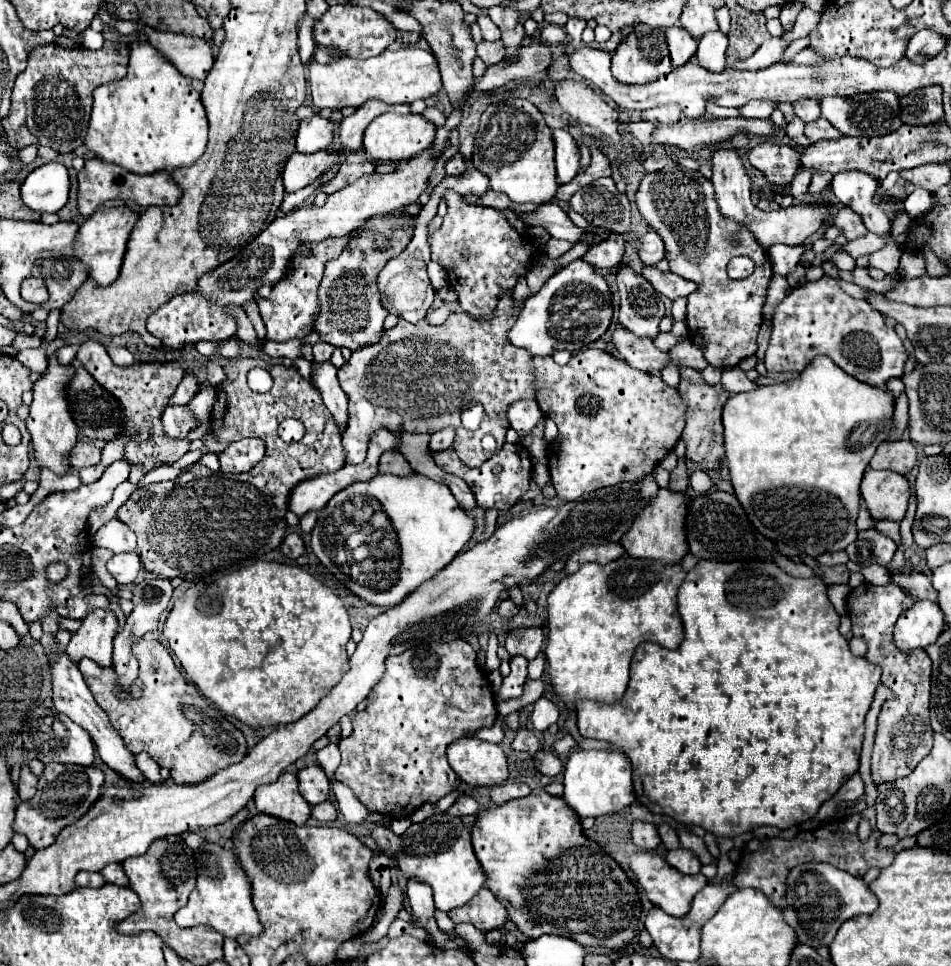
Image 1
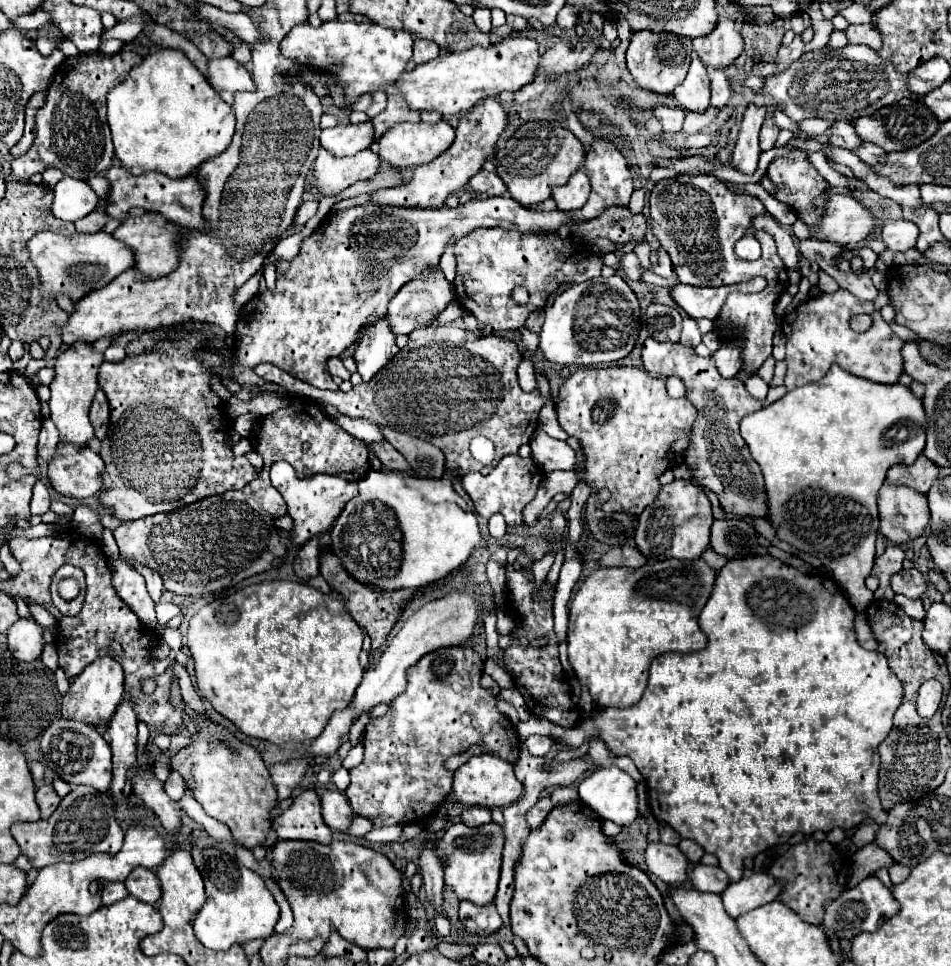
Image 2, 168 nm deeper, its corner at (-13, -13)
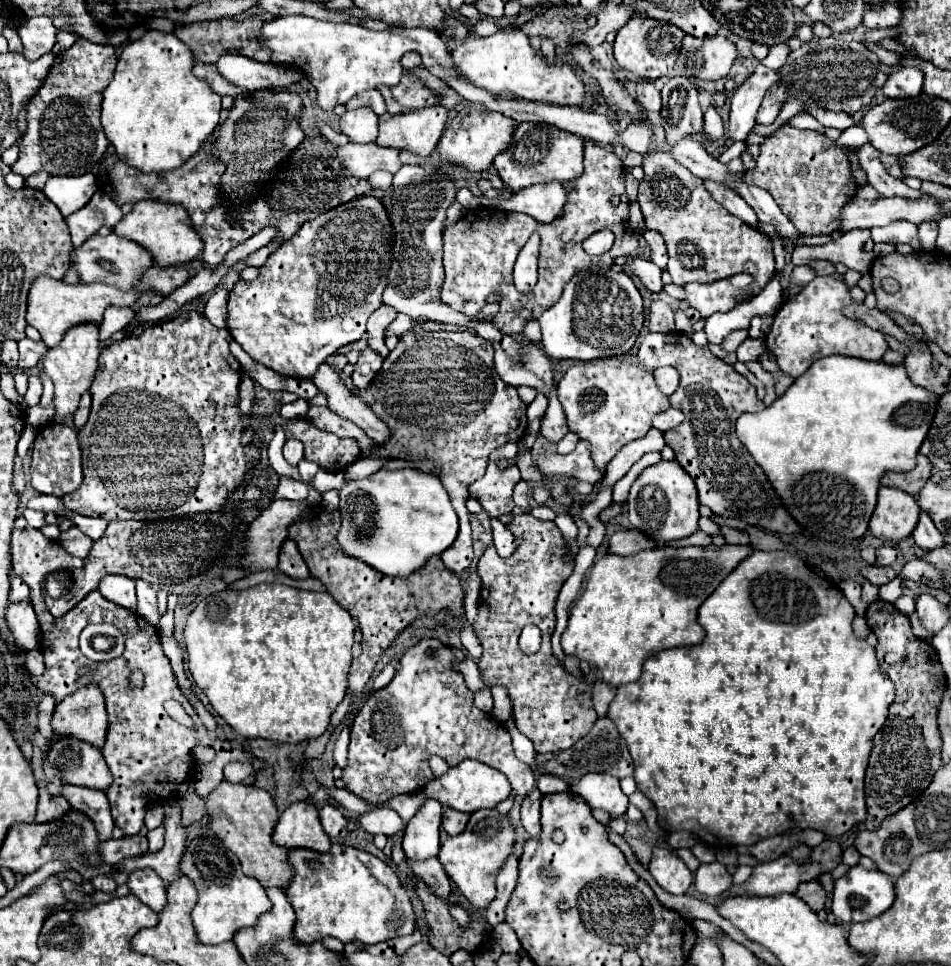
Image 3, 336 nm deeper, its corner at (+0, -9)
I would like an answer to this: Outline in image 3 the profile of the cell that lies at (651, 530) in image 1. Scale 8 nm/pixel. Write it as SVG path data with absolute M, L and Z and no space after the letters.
M659 461L647 467L631 487L629 499L629 521L633 529L639 529L645 537L653 539L659 547L669 541L679 541L693 535L699 527L699 497L693 479L679 467L677 461Z

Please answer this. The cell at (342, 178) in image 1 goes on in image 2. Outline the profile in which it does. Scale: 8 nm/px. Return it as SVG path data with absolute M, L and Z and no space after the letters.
M304 201L304 203L298 207L296 215L294 215L292 227L302 227L302 225L306 225L306 221L308 221L310 217L314 217L314 215L316 215L316 201Z

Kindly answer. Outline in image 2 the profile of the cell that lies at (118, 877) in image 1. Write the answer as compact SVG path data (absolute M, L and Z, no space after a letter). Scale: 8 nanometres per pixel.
M136 867L124 881L126 889L130 891L132 897L144 901L144 903L150 903L150 905L156 905L162 897L162 891L160 891L160 879L156 875L156 871L150 871L146 867Z

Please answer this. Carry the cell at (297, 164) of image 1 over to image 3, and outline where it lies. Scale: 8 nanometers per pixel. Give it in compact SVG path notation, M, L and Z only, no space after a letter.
M347 143L333 151L333 159L339 159L341 167L357 179L367 179L377 169L387 169L391 173L397 173L401 167L397 155L399 155L397 149L379 147L375 143L367 145Z

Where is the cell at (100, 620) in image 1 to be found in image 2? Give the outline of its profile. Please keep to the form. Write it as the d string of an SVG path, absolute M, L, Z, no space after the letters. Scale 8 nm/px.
M98 657L78 679L72 681L70 691L62 699L61 715L64 719L72 721L84 721L88 725L108 725L118 703L122 701L124 693L124 671L120 663L116 663L112 657Z

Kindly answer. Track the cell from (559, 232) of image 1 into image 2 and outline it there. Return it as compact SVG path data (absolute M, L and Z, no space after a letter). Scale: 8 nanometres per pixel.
M626 253L620 257L620 263L622 263L622 269L628 277L632 277L632 281L642 281L642 273L644 273L644 267L640 265L640 259L636 257L636 253Z

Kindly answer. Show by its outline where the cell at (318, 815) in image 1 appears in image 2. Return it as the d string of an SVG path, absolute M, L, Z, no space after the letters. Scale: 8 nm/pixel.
M356 815L354 821L352 821L352 825L350 825L350 829L348 829L348 835L350 837L364 837L372 829L374 829L374 823L370 819L366 819L362 815Z

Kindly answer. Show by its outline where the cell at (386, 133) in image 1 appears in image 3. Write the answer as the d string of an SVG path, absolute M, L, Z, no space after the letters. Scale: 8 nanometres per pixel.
M441 105L393 115L379 121L379 137L375 143L429 157L443 135L445 121L447 109Z

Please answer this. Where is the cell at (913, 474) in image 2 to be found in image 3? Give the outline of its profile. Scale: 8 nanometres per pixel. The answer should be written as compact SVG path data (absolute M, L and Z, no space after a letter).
M919 453L917 455L917 465L913 471L905 471L905 473L895 473L895 471L887 471L881 477L881 485L887 487L897 487L909 495L917 495L921 491L921 487L925 485L925 481L931 477L931 463Z

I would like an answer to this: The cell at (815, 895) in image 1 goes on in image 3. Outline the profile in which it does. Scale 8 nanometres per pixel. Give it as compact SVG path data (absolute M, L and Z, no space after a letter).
M855 865L849 869L849 873L845 877L835 881L831 913L843 925L861 923L861 921L869 921L869 919L881 915L883 911L887 911L893 905L893 899L895 899L895 889L893 889L893 881L889 875L885 875L881 871L867 871L861 865Z

